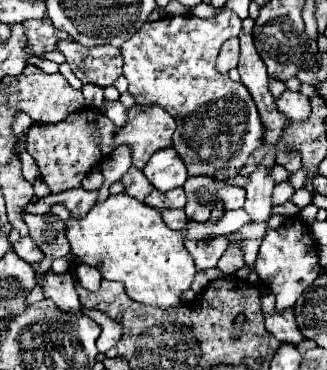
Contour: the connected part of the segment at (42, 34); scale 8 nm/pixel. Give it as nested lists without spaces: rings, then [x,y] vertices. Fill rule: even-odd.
[[[48,18],[27,20],[24,21],[22,25],[28,39],[28,46],[30,46],[36,54],[54,50],[54,48],[56,48],[56,42],[62,40],[62,38],[66,38],[66,32],[56,30],[54,24],[50,24]]]

